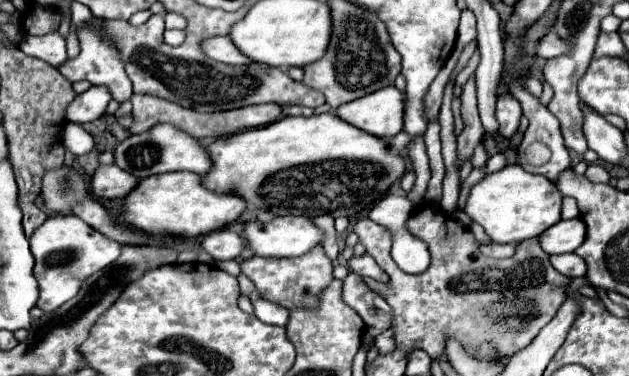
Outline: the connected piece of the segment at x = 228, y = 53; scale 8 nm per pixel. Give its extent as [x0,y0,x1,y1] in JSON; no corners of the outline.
[202,35,252,65]

